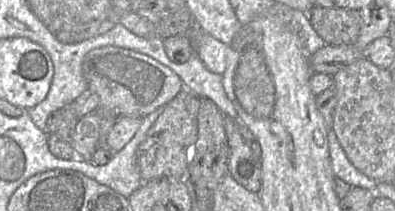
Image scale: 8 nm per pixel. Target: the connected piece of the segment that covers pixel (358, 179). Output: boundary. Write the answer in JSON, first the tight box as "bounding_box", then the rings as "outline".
{"bounding_box":[327,130,378,192],"outline":[[[333,130],[328,131],[327,138],[334,176],[340,178],[351,187],[361,187],[375,192],[378,182],[363,174],[349,161]]]}

